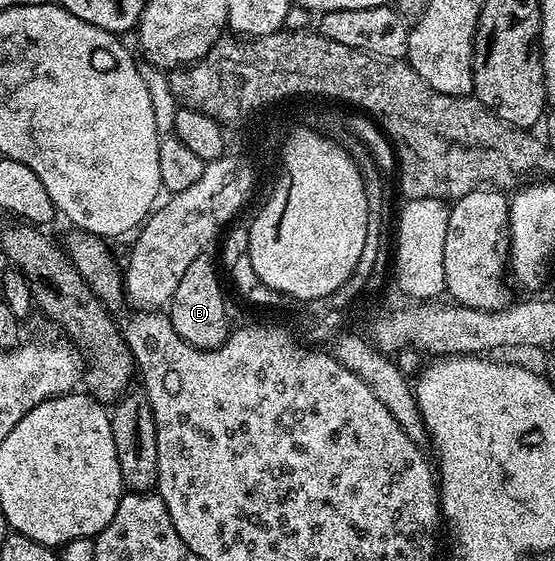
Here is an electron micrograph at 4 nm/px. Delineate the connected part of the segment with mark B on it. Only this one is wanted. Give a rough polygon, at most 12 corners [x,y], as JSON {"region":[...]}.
{"region":[[211,253],[186,268],[166,307],[174,332],[199,350],[230,333]]}

